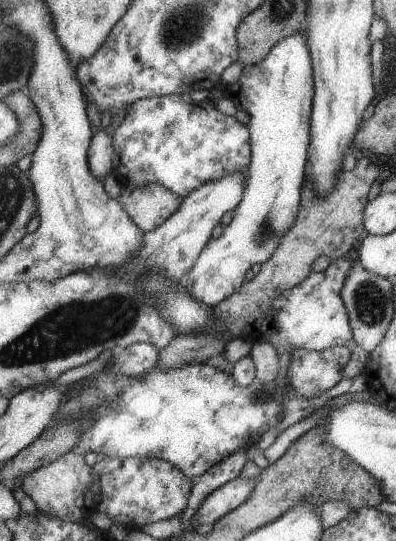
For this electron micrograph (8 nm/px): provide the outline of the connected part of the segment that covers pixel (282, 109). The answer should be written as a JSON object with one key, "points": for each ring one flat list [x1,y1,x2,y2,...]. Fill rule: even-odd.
{"points":[[305,29,280,42,264,61,244,67,238,81,225,87,224,93,234,101,237,109,250,116,248,125,251,129,252,155,245,194,235,209,234,221,224,229,218,239,208,242,190,273,181,281,181,285,188,289,191,296,209,308,218,307,240,290,245,283,246,273,256,263,266,263,270,259,281,245,282,238,289,233,301,210,302,188,305,185,306,170,310,167,311,119,316,93,313,57,305,37]]}

